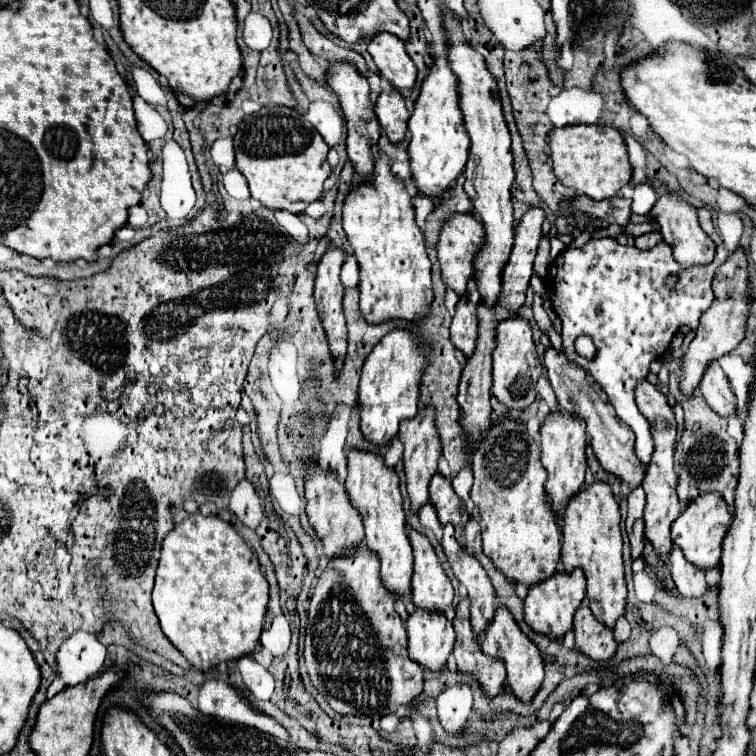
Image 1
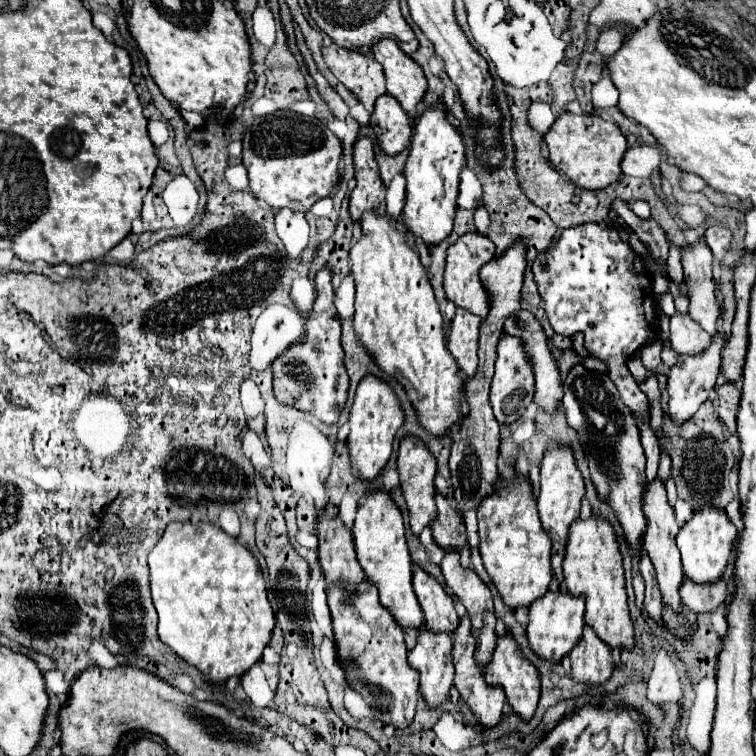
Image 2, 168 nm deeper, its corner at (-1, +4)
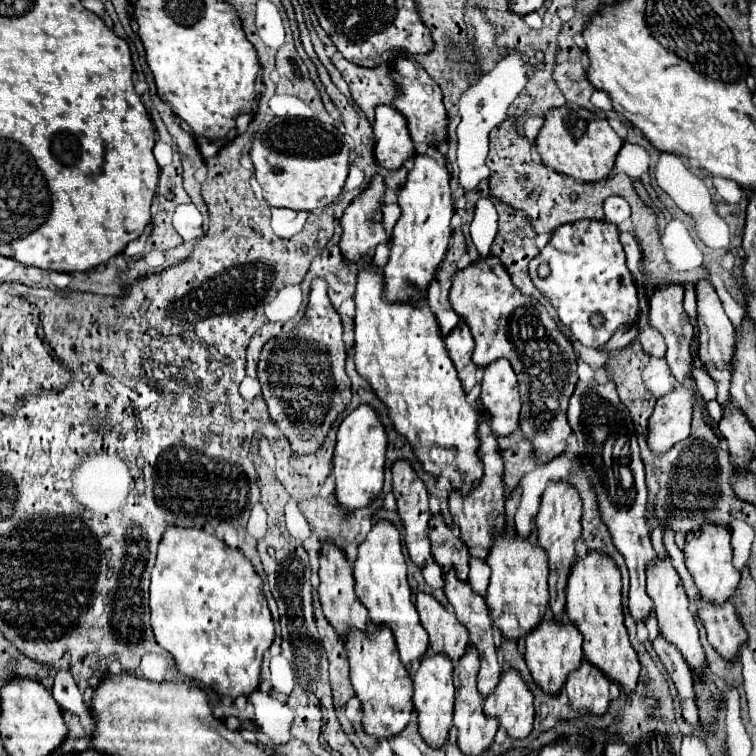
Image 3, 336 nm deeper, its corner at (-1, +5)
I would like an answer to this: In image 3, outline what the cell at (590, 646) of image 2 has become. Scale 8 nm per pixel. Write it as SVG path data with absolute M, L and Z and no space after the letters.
M582 661L578 671L574 671L566 683L570 707L580 715L604 715L610 705L608 687L610 681L606 675Z

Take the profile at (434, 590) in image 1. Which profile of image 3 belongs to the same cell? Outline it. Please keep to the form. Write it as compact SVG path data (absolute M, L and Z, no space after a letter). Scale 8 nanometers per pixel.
M418 593L416 607L420 613L420 623L430 637L430 649L456 663L468 647L466 627L462 627L458 619L454 619L454 613L442 607L432 595Z

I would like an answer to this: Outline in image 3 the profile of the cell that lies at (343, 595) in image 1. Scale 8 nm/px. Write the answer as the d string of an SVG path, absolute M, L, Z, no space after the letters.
M370 629L368 635L358 635L358 631L350 633L346 639L346 653L350 661L350 679L356 691L356 697L362 703L362 727L374 739L388 739L404 731L412 715L412 679L402 667L398 659L398 651L394 647L394 637L390 631L374 631Z

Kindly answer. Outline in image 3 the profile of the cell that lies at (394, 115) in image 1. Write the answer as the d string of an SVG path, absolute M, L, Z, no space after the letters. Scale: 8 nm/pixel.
M382 105L376 109L374 121L376 135L376 161L380 167L396 171L404 165L406 159L414 155L414 143L408 133L408 123L400 111L390 105Z

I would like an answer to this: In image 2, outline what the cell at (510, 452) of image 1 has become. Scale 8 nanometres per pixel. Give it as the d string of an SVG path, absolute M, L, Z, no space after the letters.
M516 470L510 482L498 476L494 492L484 496L482 504L478 506L480 554L486 572L510 608L530 606L536 598L546 594L552 580L552 544L542 528L536 506L538 502L528 476Z

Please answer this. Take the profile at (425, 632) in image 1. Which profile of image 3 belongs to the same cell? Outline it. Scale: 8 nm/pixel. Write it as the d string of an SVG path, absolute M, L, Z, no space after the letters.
M426 655L420 661L420 669L414 675L414 709L418 713L418 731L428 747L440 749L446 743L452 727L454 707L454 685L452 685L452 663L444 655Z

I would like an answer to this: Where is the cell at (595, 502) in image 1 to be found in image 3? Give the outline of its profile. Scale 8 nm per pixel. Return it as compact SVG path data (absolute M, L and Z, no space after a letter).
M590 551L584 559L576 561L566 587L566 615L568 621L574 623L574 627L584 637L584 659L590 665L598 667L612 683L616 683L622 689L622 693L630 695L636 689L640 677L640 663L624 627L620 571L610 557Z

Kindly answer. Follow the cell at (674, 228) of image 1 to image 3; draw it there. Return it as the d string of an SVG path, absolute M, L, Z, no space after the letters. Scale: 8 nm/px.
M700 281L696 285L698 295L698 341L700 341L700 359L708 371L708 375L716 381L718 397L716 401L720 407L734 405L734 397L730 395L730 379L732 379L732 361L734 361L734 345L736 345L736 331L730 323L728 315L724 313L724 307L714 291L714 287L708 281Z

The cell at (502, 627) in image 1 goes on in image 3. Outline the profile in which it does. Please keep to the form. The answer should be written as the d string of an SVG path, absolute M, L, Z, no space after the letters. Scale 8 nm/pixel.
M506 671L500 675L496 691L484 701L484 711L486 717L498 719L498 725L506 729L508 737L526 739L530 735L534 721L532 693L518 671Z

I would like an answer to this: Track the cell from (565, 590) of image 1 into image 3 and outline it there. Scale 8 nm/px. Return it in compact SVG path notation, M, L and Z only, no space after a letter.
M544 621L526 637L524 659L526 659L526 665L530 669L534 683L548 695L558 695L568 675L576 671L582 663L582 635L568 621L562 621L562 623Z

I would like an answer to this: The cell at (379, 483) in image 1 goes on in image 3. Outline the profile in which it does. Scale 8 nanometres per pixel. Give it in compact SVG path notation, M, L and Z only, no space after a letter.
M380 521L372 527L366 539L358 547L358 557L354 563L354 581L356 581L356 597L368 609L370 623L376 627L386 625L400 653L400 661L408 667L414 661L420 661L428 651L428 635L420 627L418 611L412 601L412 591L406 579L406 561L402 555L400 533L390 521Z

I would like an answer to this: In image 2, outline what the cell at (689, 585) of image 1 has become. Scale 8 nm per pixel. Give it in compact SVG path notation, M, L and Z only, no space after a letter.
M684 578L682 586L680 586L682 602L696 614L698 612L712 612L714 608L724 604L726 596L728 596L726 578L722 578L718 582L710 582L710 584L696 584L690 578Z

